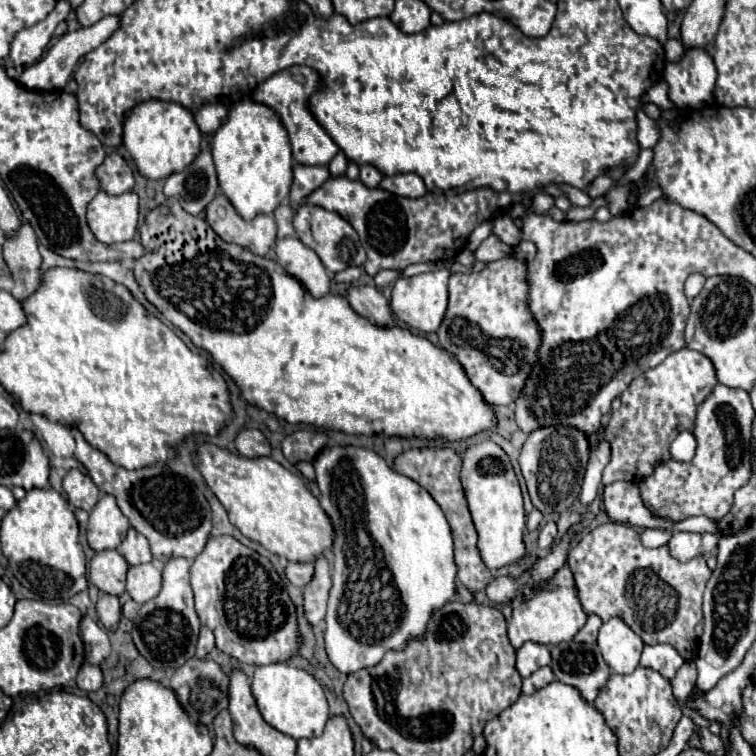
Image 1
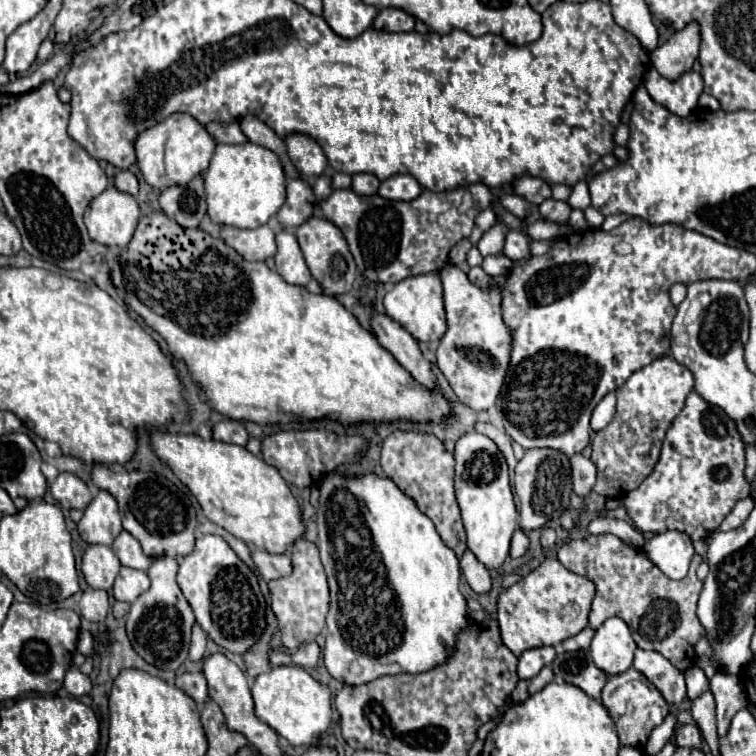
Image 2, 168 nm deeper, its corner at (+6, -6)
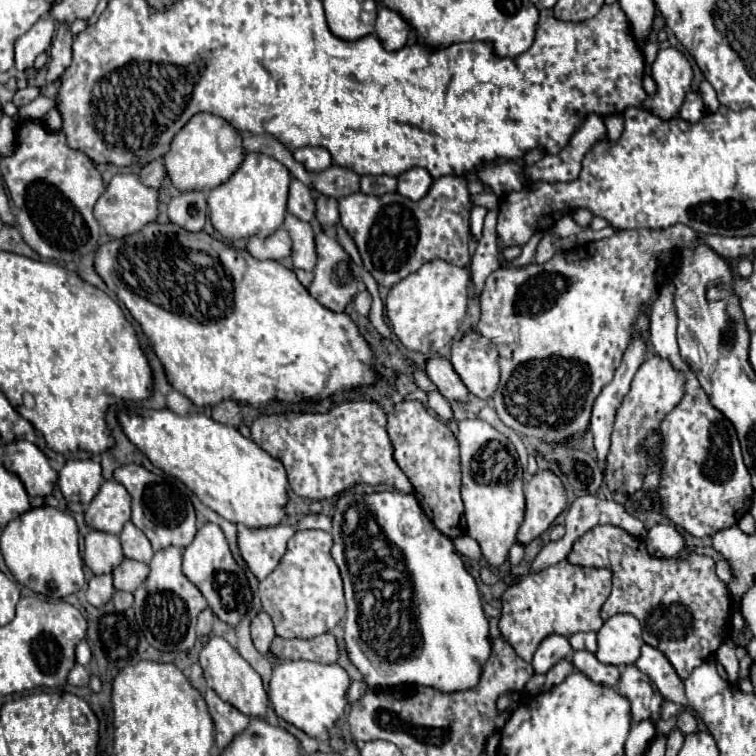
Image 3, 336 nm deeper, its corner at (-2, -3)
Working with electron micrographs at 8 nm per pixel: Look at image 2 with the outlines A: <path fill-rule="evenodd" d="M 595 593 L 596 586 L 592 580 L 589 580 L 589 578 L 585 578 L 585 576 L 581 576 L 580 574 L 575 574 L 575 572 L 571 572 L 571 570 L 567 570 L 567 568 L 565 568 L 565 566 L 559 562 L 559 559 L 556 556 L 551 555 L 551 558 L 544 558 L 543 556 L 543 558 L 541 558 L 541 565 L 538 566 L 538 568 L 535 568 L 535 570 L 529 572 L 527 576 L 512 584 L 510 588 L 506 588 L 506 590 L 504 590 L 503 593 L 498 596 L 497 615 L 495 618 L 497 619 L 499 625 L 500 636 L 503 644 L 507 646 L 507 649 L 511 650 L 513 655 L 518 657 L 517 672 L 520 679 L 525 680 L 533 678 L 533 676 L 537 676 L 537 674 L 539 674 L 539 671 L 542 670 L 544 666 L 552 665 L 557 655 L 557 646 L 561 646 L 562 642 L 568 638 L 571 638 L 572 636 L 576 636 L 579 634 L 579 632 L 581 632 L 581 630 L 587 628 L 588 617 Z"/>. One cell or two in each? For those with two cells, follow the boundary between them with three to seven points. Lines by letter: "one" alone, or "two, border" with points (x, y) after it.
A: two, border (556, 647), (552, 645), (531, 647), (518, 657)

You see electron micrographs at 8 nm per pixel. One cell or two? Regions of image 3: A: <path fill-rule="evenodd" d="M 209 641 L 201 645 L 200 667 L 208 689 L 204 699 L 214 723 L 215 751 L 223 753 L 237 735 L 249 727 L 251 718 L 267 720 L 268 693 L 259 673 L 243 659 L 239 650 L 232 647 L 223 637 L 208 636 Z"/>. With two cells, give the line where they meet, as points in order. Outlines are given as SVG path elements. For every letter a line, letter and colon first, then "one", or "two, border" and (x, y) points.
A: two, border (208, 688), (211, 688), (226, 702), (250, 718)

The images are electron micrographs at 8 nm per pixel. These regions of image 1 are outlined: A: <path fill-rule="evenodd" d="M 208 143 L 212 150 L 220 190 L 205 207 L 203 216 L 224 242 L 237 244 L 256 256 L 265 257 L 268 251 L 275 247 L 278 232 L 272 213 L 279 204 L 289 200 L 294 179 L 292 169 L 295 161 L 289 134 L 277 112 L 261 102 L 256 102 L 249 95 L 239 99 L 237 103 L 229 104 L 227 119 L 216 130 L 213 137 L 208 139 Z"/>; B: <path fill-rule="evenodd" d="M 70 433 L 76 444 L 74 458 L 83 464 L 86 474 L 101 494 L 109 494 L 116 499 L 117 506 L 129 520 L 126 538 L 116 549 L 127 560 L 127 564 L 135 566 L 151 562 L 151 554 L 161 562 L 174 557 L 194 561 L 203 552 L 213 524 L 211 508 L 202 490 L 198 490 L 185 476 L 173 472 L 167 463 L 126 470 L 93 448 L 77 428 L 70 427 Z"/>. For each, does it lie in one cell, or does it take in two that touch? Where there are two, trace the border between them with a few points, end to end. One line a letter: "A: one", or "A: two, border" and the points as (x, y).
A: two, border (220, 189), (234, 209), (245, 219), (250, 219), (257, 213), (268, 213), (271, 215)
B: two, border (130, 527), (134, 527), (146, 539), (151, 553)

